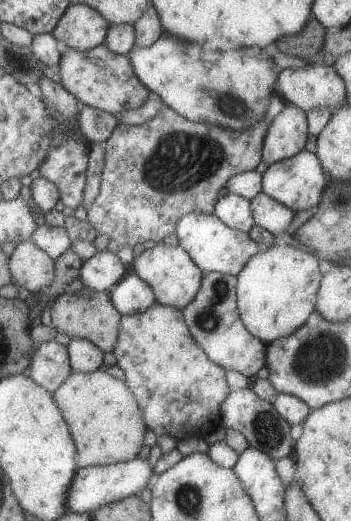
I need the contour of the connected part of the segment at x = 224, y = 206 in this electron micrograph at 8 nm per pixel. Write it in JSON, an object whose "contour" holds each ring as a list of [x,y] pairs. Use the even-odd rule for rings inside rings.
{"contour":[[[229,193],[219,198],[215,204],[214,214],[229,227],[243,233],[249,233],[256,224],[251,200],[237,194]]]}

